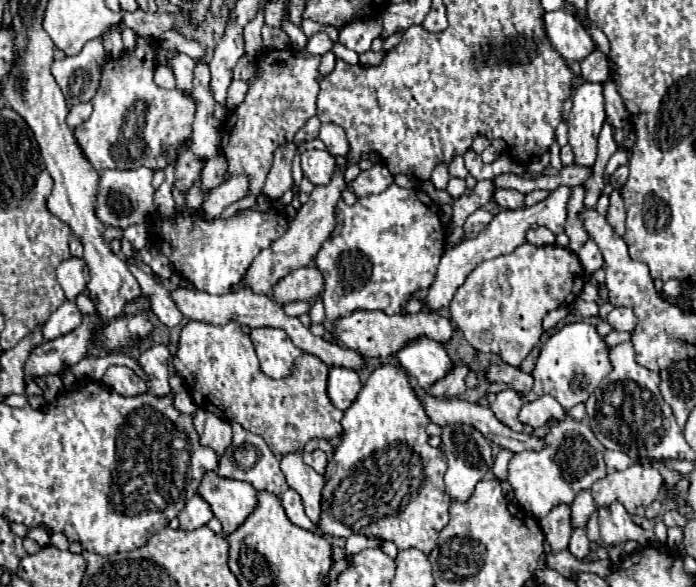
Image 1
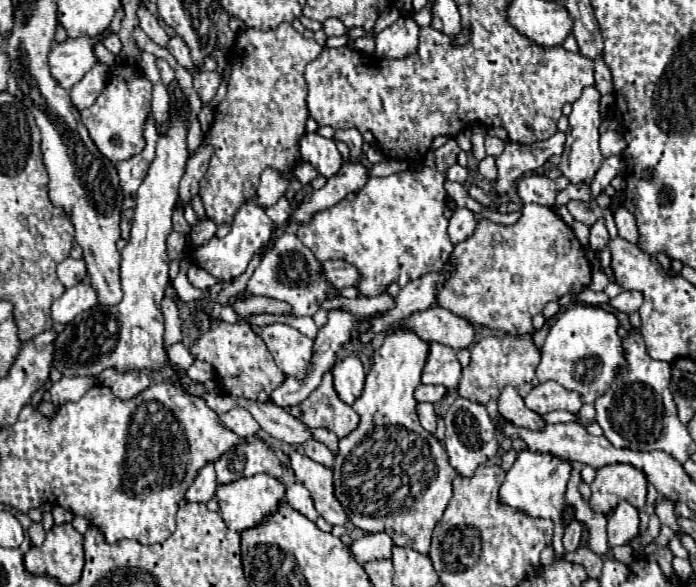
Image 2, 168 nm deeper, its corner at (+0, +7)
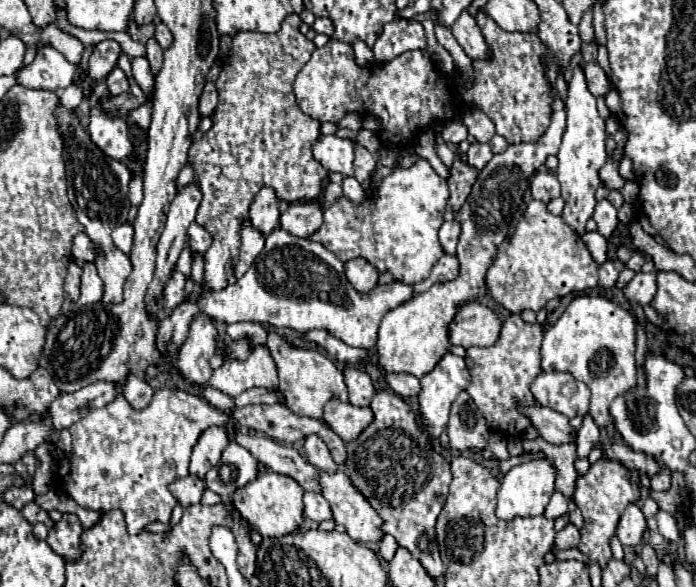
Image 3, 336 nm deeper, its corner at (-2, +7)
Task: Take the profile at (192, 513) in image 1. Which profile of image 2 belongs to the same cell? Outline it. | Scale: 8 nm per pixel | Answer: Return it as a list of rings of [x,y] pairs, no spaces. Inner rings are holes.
[[[214,463],[204,465],[200,473],[196,475],[194,483],[186,491],[186,501],[202,501],[208,503],[214,497],[216,491],[216,473],[214,473]]]

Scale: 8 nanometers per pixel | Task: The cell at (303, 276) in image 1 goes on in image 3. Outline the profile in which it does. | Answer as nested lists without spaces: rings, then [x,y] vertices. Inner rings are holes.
[[[356,257],[356,259],[346,261],[344,273],[346,273],[346,279],[352,283],[352,287],[360,293],[368,293],[370,289],[376,287],[378,271],[364,257]]]

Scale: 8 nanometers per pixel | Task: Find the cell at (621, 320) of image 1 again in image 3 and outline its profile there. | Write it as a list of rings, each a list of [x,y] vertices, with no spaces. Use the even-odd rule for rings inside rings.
[[[638,273],[628,287],[624,289],[624,297],[630,303],[640,303],[640,305],[648,305],[656,295],[656,277],[654,273]]]

